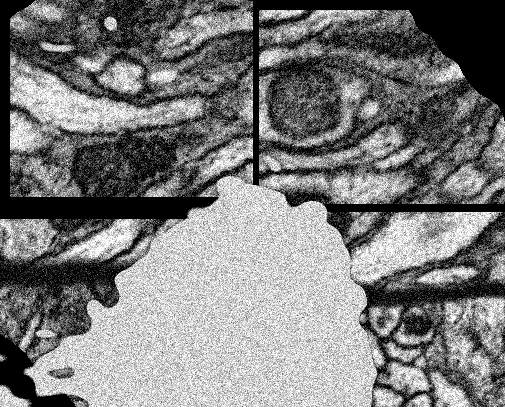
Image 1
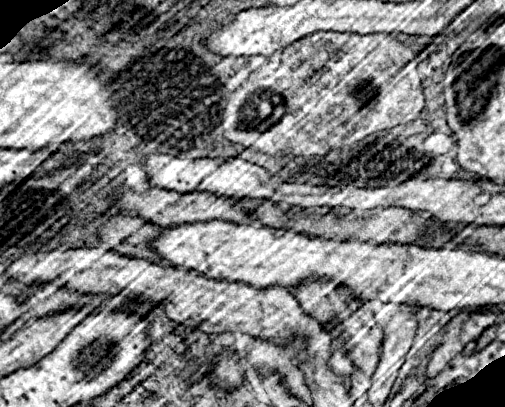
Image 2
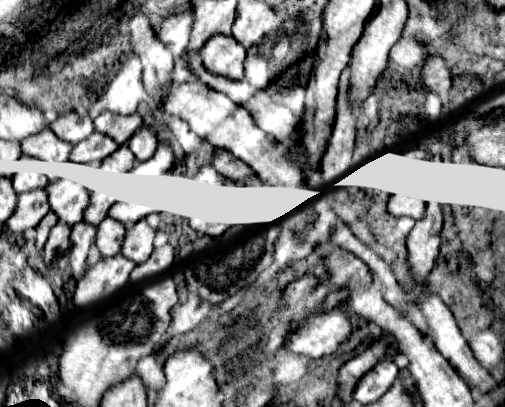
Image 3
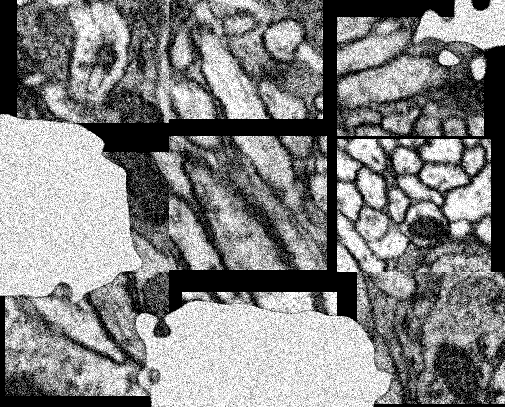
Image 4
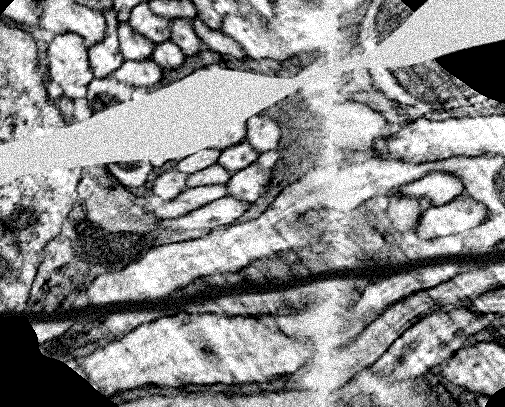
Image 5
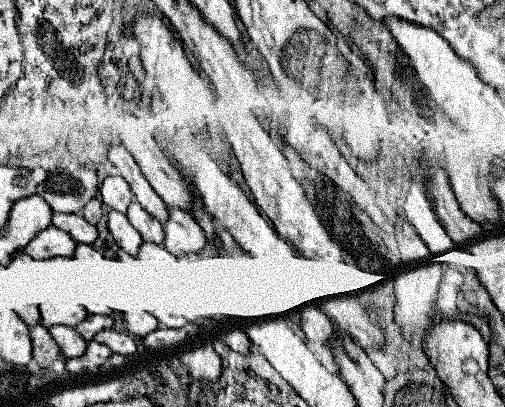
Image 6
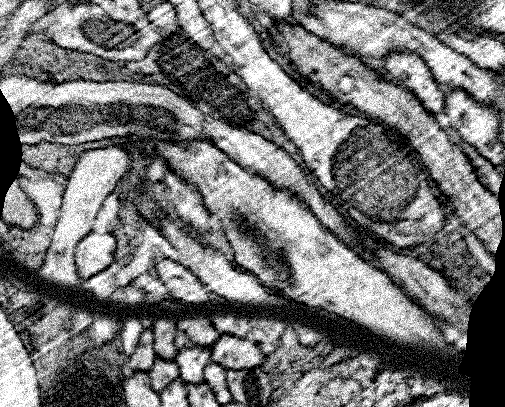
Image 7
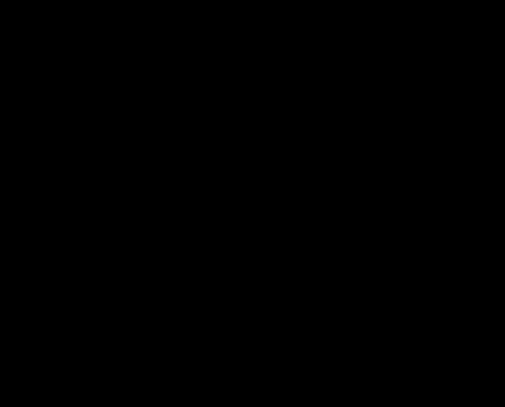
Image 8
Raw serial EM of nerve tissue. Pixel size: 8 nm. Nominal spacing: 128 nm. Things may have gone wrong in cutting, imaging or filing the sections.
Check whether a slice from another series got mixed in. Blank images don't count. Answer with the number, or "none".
2

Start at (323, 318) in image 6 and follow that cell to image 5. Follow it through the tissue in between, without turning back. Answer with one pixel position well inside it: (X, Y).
(404, 215)

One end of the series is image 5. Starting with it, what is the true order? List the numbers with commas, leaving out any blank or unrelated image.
5, 6, 4, 7, 1, 3

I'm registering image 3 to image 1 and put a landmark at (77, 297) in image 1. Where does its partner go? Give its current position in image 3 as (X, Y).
(294, 7)

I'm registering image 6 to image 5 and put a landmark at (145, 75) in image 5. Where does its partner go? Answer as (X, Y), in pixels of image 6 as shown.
(89, 229)

